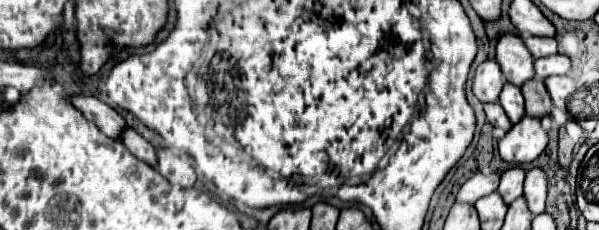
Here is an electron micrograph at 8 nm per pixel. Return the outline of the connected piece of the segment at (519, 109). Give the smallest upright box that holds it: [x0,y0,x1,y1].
[500,83,526,125]

